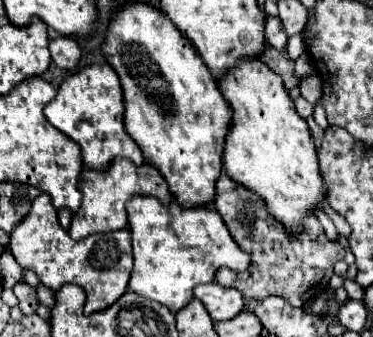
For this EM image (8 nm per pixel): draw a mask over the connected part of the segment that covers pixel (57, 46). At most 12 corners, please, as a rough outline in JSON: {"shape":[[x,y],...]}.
{"shape":[[66,35],[52,39],[52,61],[72,69],[82,55],[78,43]]}

